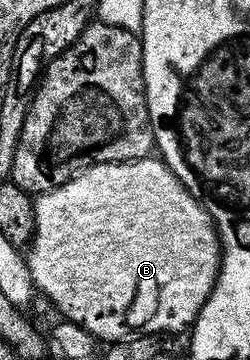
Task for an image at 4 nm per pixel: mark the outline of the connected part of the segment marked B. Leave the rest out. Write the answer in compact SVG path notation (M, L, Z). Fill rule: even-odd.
M154 156L143 158L142 161L120 161L118 163L112 163L110 165L91 165L88 169L83 170L82 173L76 173L75 176L70 177L68 181L61 187L51 189L48 193L38 194L34 198L35 203L35 234L31 237L31 244L26 250L25 256L27 259L27 269L31 272L31 284L36 290L39 289L60 309L62 316L66 320L72 321L72 323L80 325L85 331L91 333L93 338L98 339L103 343L110 343L113 341L123 341L129 336L138 335L140 333L154 333L156 335L166 334L166 329L169 332L175 333L178 329L186 330L188 327L195 324L195 316L201 311L201 307L205 303L205 299L211 293L211 288L215 286L215 280L219 274L219 259L221 256L221 250L219 247L219 234L215 232L215 224L211 221L211 216L203 210L202 205L199 204L199 199L183 186L181 182L173 175L171 168L168 165L163 164L162 160L156 159Z

